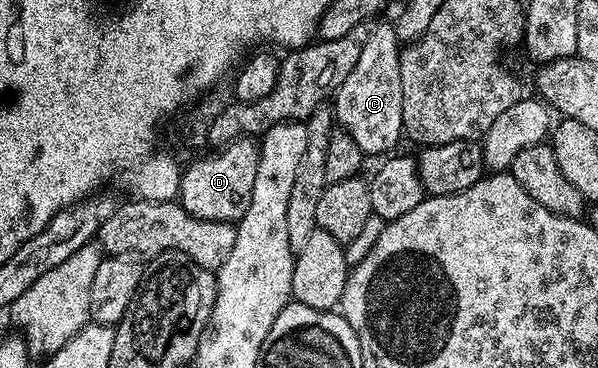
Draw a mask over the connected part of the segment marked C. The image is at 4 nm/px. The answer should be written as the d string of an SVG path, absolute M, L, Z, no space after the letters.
M391 22L380 23L369 30L366 45L362 48L350 77L334 92L334 119L348 134L354 137L354 145L365 156L383 156L387 147L395 145L404 135L402 121L402 73L400 72L400 52L402 42L396 36Z

